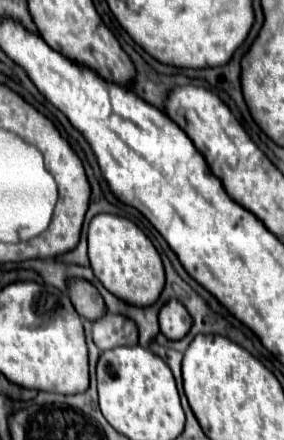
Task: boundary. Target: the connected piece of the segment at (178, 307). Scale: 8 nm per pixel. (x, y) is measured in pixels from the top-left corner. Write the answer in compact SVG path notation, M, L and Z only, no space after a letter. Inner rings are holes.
M176 299L168 301L162 309L160 309L160 331L168 337L168 339L182 339L192 325L192 317L186 311L186 307L182 303L178 303Z

